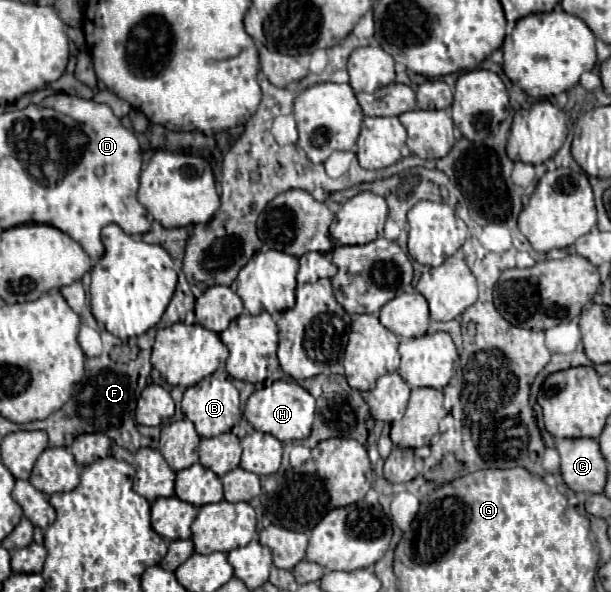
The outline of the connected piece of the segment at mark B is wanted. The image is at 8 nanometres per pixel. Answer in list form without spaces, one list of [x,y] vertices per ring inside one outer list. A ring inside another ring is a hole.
[[[208,376],[208,378],[204,378],[202,382],[190,386],[184,392],[182,412],[196,426],[196,432],[202,438],[212,438],[216,434],[230,432],[232,426],[238,424],[240,418],[242,418],[242,410],[240,402],[238,402],[238,390],[234,388],[234,384],[228,378],[220,380],[216,376]]]

